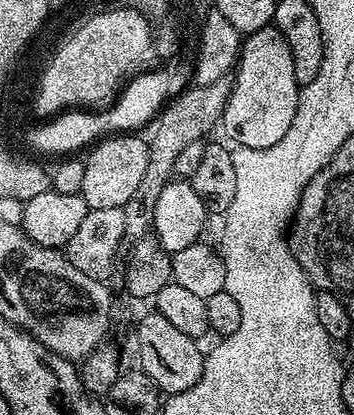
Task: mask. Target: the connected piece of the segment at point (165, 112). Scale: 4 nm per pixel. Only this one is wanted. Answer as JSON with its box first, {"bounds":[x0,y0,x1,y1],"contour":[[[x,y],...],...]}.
{"bounds":[123,75,233,242],"contour":[[[232,75],[218,78],[210,84],[194,83],[185,88],[180,95],[173,97],[156,117],[152,125],[153,137],[148,137],[149,161],[147,171],[143,173],[143,182],[139,182],[139,190],[131,194],[123,208],[123,230],[125,240],[132,242],[141,239],[150,231],[153,223],[155,202],[159,200],[159,194],[163,192],[163,186],[169,184],[174,175],[173,163],[179,158],[181,151],[187,145],[196,140],[205,140],[212,128],[216,129],[221,122],[221,115],[227,106],[227,98],[231,96],[233,89]]]}

